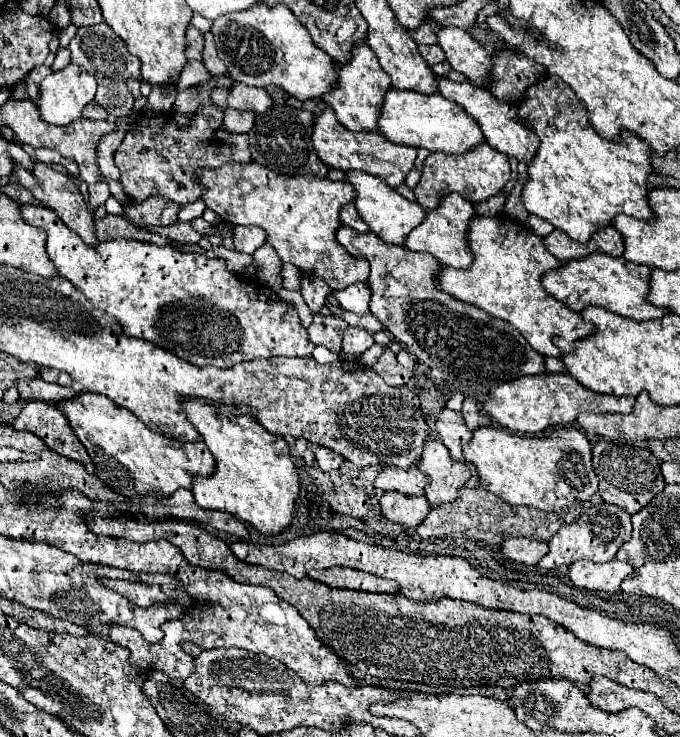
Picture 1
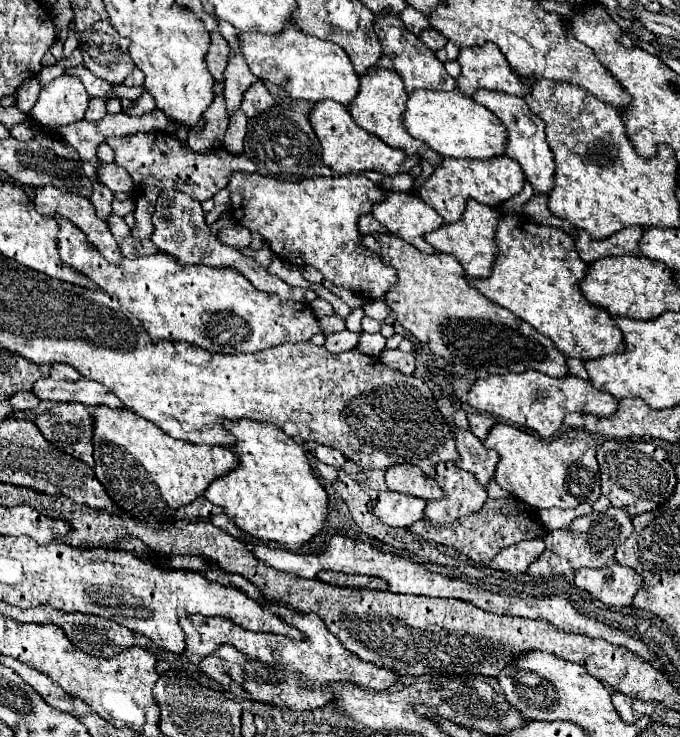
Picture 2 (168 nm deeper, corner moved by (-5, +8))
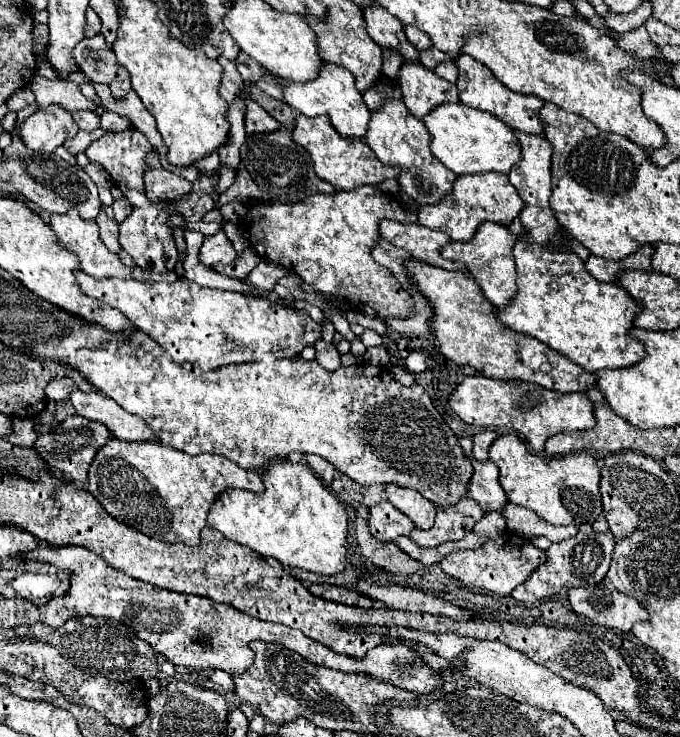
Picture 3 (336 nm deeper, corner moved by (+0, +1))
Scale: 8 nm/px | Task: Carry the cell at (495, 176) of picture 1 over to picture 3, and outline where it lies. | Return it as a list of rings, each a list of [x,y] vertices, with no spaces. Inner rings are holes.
[[[477,173],[477,175],[457,177],[453,191],[439,205],[421,207],[419,223],[435,231],[445,231],[453,241],[471,241],[481,223],[491,221],[499,225],[511,225],[521,213],[521,209],[523,209],[523,199],[509,183],[507,175]]]

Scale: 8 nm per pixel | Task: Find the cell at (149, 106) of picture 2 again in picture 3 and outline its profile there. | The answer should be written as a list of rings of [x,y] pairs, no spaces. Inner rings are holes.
[[[105,111],[101,115],[101,125],[99,127],[105,129],[105,131],[123,131],[129,125],[131,125],[131,121],[127,117],[121,117],[121,115],[113,113],[113,111]]]

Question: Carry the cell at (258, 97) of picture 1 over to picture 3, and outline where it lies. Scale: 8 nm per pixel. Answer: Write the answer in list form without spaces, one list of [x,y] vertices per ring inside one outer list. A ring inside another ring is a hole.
[[[247,99],[247,111],[245,111],[245,131],[247,131],[247,135],[253,135],[253,133],[271,133],[271,131],[277,131],[277,129],[281,129],[281,123],[275,121],[255,101]]]

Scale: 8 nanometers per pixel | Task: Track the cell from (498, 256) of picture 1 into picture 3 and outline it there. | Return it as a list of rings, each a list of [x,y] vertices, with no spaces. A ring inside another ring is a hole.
[[[523,239],[517,241],[515,245],[515,261],[517,261],[517,295],[505,309],[497,309],[499,319],[519,331],[527,333],[551,349],[559,351],[561,355],[569,357],[573,363],[581,365],[583,369],[595,373],[601,369],[621,369],[621,367],[631,367],[639,363],[647,353],[645,347],[641,345],[639,339],[633,339],[629,331],[635,327],[633,321],[637,313],[641,311],[641,303],[637,303],[623,287],[615,283],[599,283],[583,263],[579,263],[579,257],[573,251],[563,251],[557,253],[551,247],[541,247],[527,243]]]

